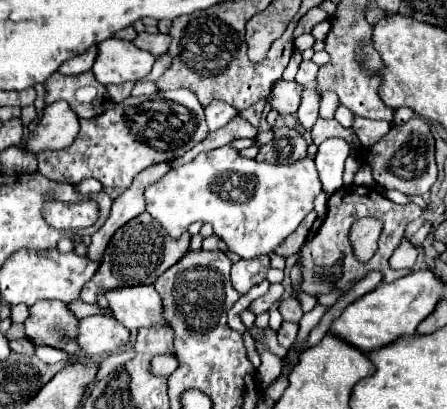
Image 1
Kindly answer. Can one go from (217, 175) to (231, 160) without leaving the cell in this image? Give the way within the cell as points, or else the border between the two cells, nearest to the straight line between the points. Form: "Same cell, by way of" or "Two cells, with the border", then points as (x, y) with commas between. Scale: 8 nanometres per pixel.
Same cell, by way of (222, 166)

